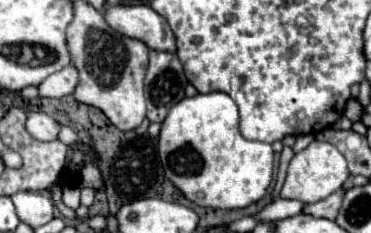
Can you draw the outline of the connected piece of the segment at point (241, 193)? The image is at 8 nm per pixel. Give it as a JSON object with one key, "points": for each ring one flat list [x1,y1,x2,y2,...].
{"points":[[207,93,185,97,175,107,171,107,169,115,161,123,159,135,159,159,165,171,165,177,185,195,185,199,193,201,199,207,211,209,243,209,257,201,261,201,271,185,273,177,273,149,269,143,243,139,239,133,239,111,235,101,227,93]]}

